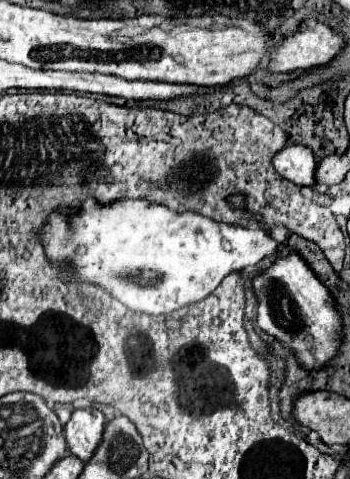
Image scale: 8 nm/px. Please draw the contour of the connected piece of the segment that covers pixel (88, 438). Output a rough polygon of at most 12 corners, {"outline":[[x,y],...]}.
{"outline":[[96,407],[74,409],[64,425],[70,453],[88,461],[106,417]]}

